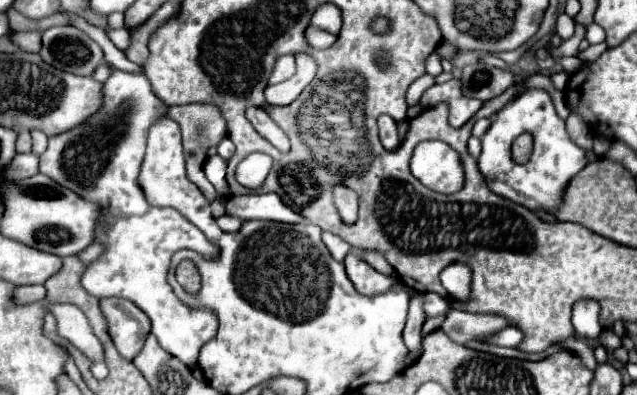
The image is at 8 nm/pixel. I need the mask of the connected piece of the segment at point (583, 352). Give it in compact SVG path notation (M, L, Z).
M570 336L570 338L562 340L562 342L558 342L558 346L564 348L564 350L570 350L570 352L574 352L574 354L578 354L578 358L582 360L582 364L591 371L595 371L597 361L594 352L592 352L592 348L590 348L586 342L582 342L582 340Z

